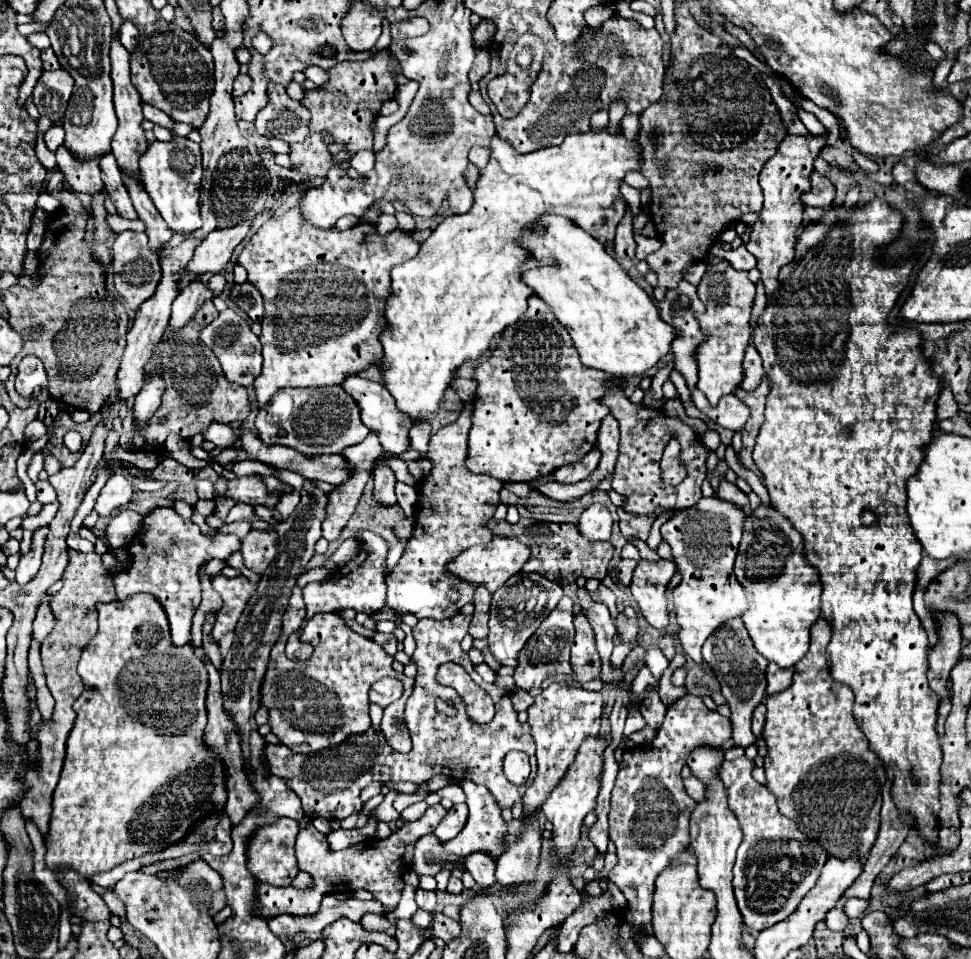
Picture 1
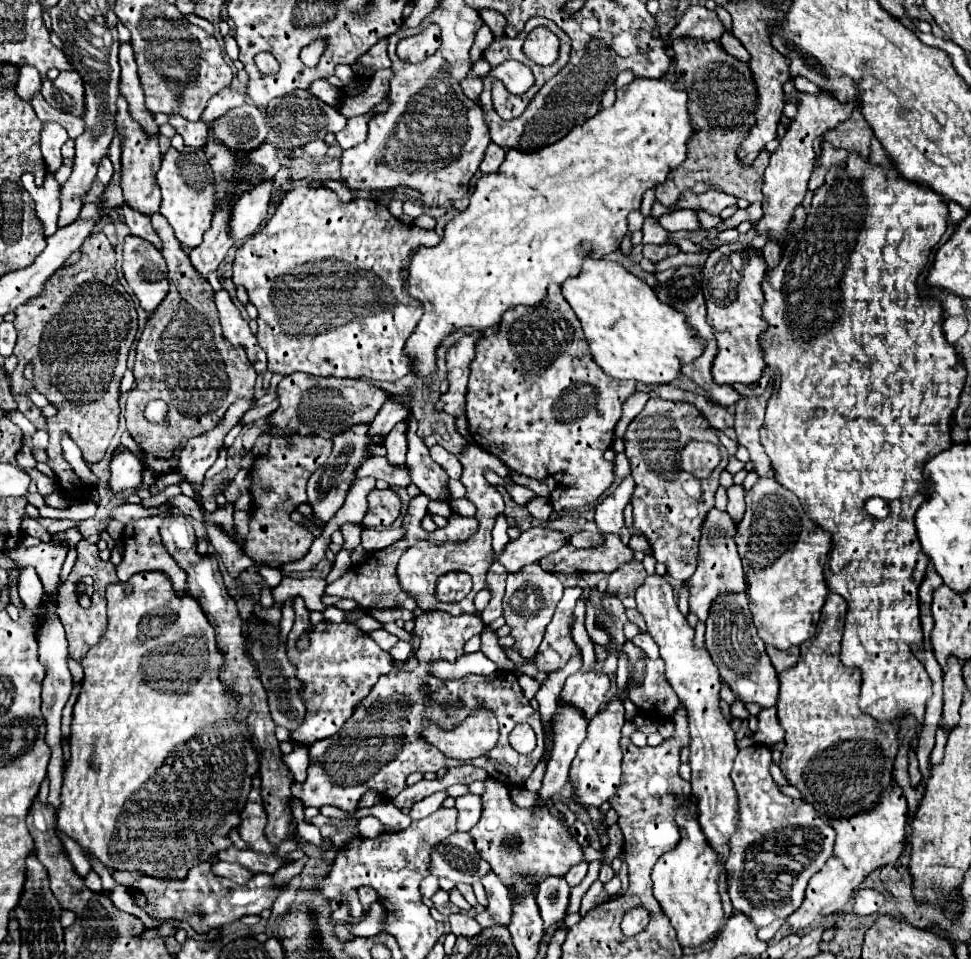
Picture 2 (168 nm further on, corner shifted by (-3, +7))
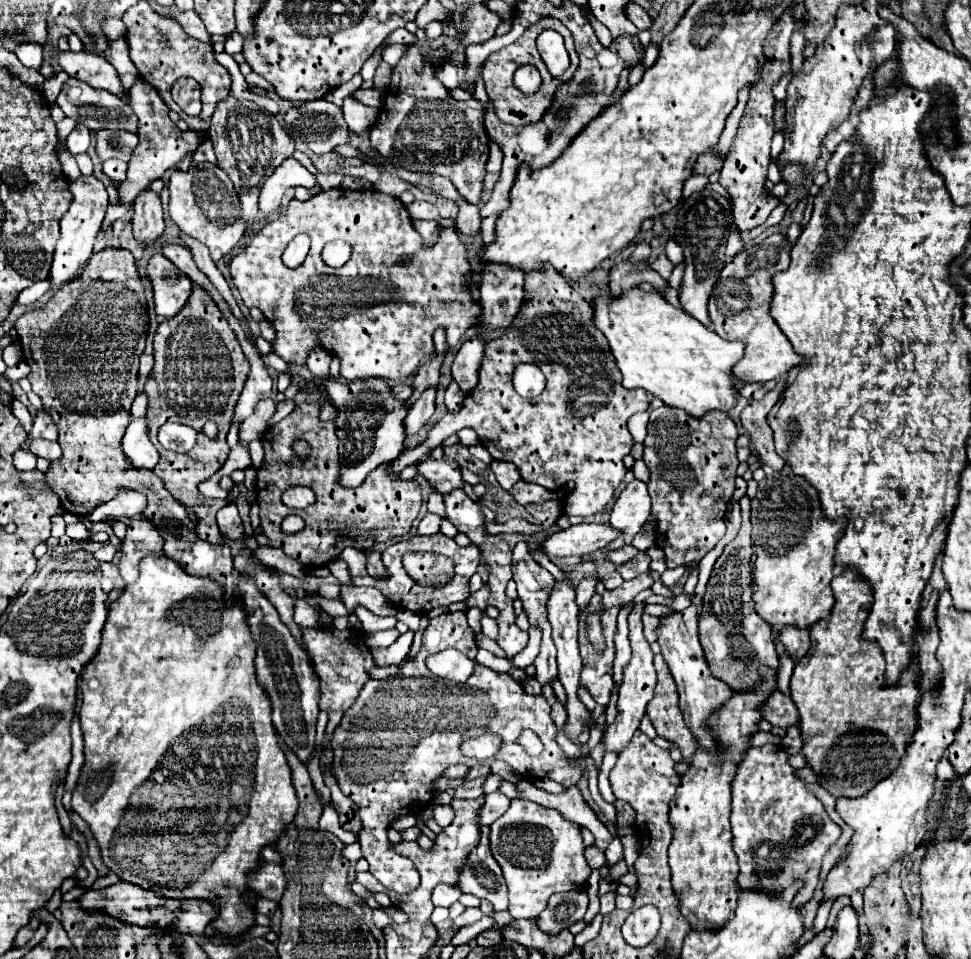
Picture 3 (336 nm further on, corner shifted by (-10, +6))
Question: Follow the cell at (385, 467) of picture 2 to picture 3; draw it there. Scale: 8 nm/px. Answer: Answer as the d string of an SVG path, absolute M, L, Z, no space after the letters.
M450 457L444 459L426 459L424 463L416 463L418 475L422 475L434 491L438 493L448 493L456 487L462 487L462 477L458 463Z

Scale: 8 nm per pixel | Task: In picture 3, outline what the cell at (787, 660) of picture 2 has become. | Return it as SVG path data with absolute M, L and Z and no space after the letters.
M784 627L778 635L780 643L786 647L786 653L798 661L810 647L810 639L808 639L808 629L796 629L796 627Z

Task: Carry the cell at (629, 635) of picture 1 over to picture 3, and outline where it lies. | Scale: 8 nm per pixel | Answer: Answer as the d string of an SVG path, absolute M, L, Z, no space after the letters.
M644 613L642 616L643 633L647 641L651 644L657 640L655 629L658 626L658 619L656 616L651 616Z

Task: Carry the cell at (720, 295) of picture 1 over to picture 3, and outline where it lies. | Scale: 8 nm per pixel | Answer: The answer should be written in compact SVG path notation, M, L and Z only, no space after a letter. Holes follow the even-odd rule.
M781 233L773 234L765 241L766 243L760 245L746 245L740 253L734 255L730 263L724 265L708 303L714 331L722 339L740 339L746 343L744 357L732 369L734 375L744 383L766 383L778 379L790 367L802 361L802 357L794 353L790 341L768 313L772 299L772 275L788 267L790 245L784 243L772 251L772 246L787 242L786 235ZM728 295L734 295L734 301L720 301L720 297L728 297Z

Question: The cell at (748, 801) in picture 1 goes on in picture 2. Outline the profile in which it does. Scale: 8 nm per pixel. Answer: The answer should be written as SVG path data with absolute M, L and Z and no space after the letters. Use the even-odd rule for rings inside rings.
M753 744L739 750L731 772L737 792L739 820L737 832L729 838L731 852L725 862L729 898L733 908L747 912L757 926L787 918L801 906L809 878L829 860L835 844L835 830L831 824L823 820L811 804L785 796L773 782L769 772L771 762L769 746ZM759 834L765 836L763 842L759 842ZM819 834L825 834L825 848L821 840L815 838Z

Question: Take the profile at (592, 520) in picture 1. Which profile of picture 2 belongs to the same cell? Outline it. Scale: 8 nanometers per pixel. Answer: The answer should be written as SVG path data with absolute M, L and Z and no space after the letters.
M627 476L621 486L615 490L615 496L607 496L595 510L595 522L601 532L613 532L619 534L619 530L625 524L623 510L631 502L635 490L633 476Z

